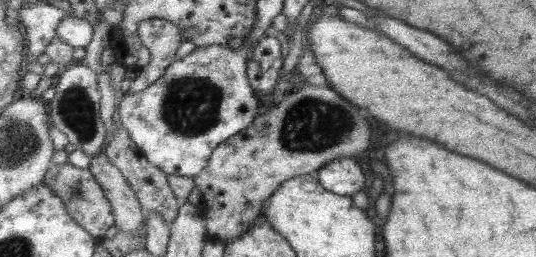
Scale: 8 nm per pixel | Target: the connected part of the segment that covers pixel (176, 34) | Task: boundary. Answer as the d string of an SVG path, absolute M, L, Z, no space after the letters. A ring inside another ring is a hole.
M153 19L141 23L139 37L152 54L152 60L131 81L128 91L133 93L151 87L153 83L165 75L167 68L176 61L175 57L177 57L181 43L183 43L184 33L171 21Z

